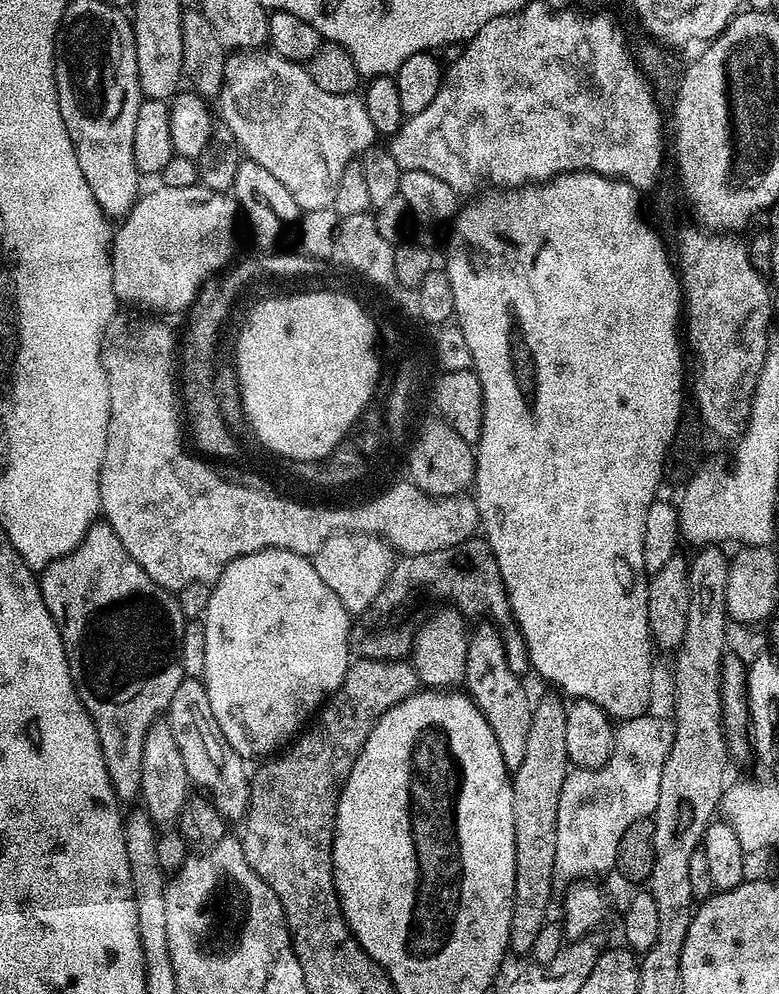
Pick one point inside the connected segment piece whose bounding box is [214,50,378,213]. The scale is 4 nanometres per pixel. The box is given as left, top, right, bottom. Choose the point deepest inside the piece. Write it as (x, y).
(281, 119)

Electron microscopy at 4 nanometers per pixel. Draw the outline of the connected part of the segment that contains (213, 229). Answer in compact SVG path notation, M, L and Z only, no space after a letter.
M201 183L194 186L178 186L177 188L166 188L156 186L153 192L145 191L143 195L137 199L136 203L127 214L119 221L120 229L115 229L114 235L110 241L110 251L112 253L112 281L114 282L114 294L117 301L128 304L141 304L141 309L155 310L160 314L168 314L164 312L180 312L192 307L196 300L196 294L200 290L201 284L208 279L209 276L217 275L233 259L232 256L232 231L236 228L236 216L238 220L238 205L231 195L227 192L215 192L204 187Z

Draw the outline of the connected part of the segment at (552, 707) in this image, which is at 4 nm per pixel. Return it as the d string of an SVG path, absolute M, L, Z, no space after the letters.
M559 695L544 696L535 701L530 718L530 734L526 737L526 755L522 766L511 773L510 783L514 794L514 902L512 903L512 929L508 935L509 949L514 953L528 952L540 940L540 931L548 920L548 907L552 904L554 850L558 847L558 798L562 782L566 782L570 761L566 754L566 714L568 709Z

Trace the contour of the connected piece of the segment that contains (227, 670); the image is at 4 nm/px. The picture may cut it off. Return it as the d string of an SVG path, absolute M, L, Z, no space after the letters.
M267 548L240 556L226 566L226 570L220 575L219 580L211 585L211 590L210 602L202 617L206 634L206 666L202 683L210 698L210 710L214 710L214 722L218 722L226 742L230 742L230 746L236 753L245 758L251 758L251 756L264 758L283 749L309 723L310 717L323 705L324 701L338 690L350 663L348 635L352 629L352 620L350 614L342 606L342 602L338 602L338 594L334 594L334 590L330 590L330 586L326 586L326 582L322 582L322 578L318 578L318 570L312 564L311 559L281 548Z

